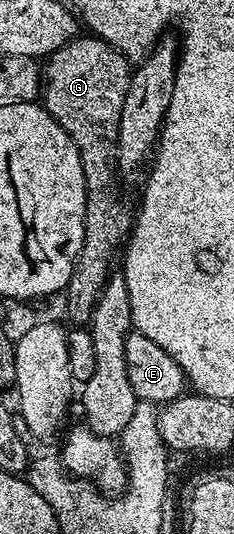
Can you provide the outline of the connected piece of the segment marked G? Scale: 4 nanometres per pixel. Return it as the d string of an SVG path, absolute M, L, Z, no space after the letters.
M81 34L69 41L59 50L55 50L43 64L43 106L59 122L59 126L71 138L71 142L79 150L81 165L85 171L85 229L83 230L83 246L81 254L77 257L77 263L69 279L67 295L69 295L69 316L72 323L77 326L88 325L93 319L93 311L97 305L97 299L105 283L109 280L111 269L109 263L117 252L117 247L126 243L131 232L131 216L125 213L121 200L117 197L117 150L115 141L121 111L123 110L123 98L129 89L131 75L130 61L121 53L104 44L100 38L92 34Z

